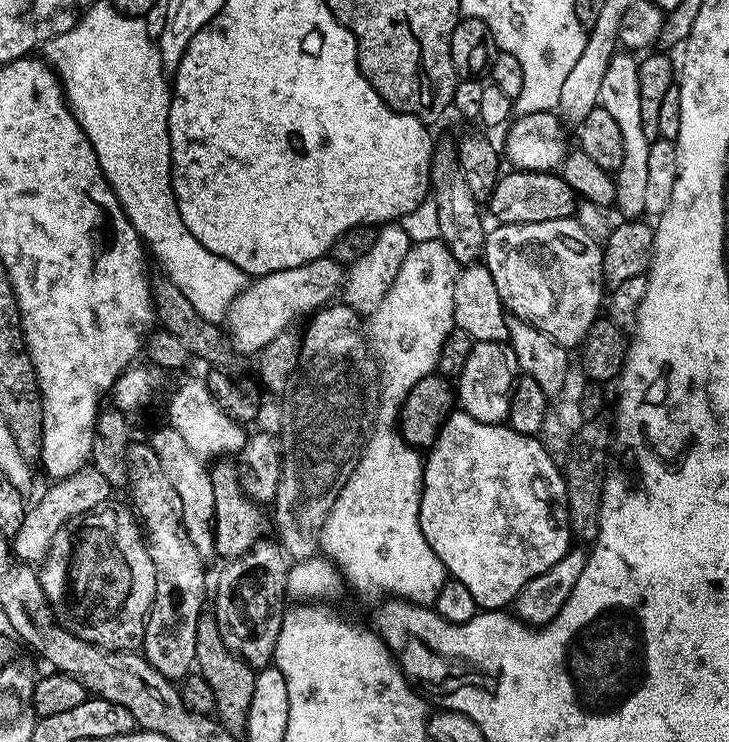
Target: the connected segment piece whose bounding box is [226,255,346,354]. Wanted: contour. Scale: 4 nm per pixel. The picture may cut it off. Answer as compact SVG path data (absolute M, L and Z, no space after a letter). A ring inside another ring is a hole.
M326 255L290 270L278 270L274 274L255 277L228 312L226 328L233 345L241 353L259 354L267 344L289 331L295 325L292 324L295 320L308 315L311 317L333 303L341 295L345 275L345 265L339 264L331 255Z

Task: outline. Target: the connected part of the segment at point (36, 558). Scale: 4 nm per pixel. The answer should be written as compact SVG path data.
M85 466L79 472L64 480L55 481L40 496L40 501L36 505L29 507L24 513L22 526L18 528L18 534L11 537L12 554L17 560L31 565L39 565L46 558L50 546L54 546L54 538L58 538L58 530L62 530L74 518L86 514L90 510L101 507L108 495L114 492L107 478L95 468L95 466Z

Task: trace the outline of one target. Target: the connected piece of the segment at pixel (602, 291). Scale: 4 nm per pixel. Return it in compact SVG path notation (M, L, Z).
M569 218L566 220L551 220L550 222L534 222L533 224L501 224L495 225L496 229L489 231L484 238L484 251L482 253L482 263L490 270L494 278L494 286L498 286L498 294L502 298L505 309L510 310L511 315L519 318L521 321L530 322L538 330L550 334L558 343L563 344L565 348L572 350L574 346L583 345L584 339L588 337L589 330L596 323L602 312L602 305L606 300L606 285L604 275L602 274L602 258L604 249L601 241L580 224L579 219Z

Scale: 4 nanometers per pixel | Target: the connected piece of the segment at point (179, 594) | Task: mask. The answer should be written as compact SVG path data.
M133 443L128 449L128 483L132 490L130 507L142 529L144 543L148 545L150 562L154 562L156 589L154 598L156 612L150 609L148 617L152 624L146 622L144 631L148 634L148 648L143 656L167 680L183 681L193 671L196 663L194 638L196 627L204 609L204 568L205 561L200 559L190 534L182 522L182 498L170 482L163 462L152 449L151 443Z

